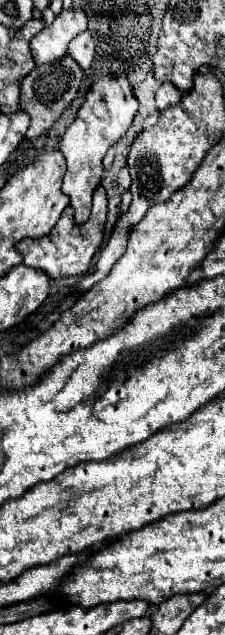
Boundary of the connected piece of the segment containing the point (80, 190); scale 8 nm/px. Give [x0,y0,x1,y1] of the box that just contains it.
[60,76,138,224]

